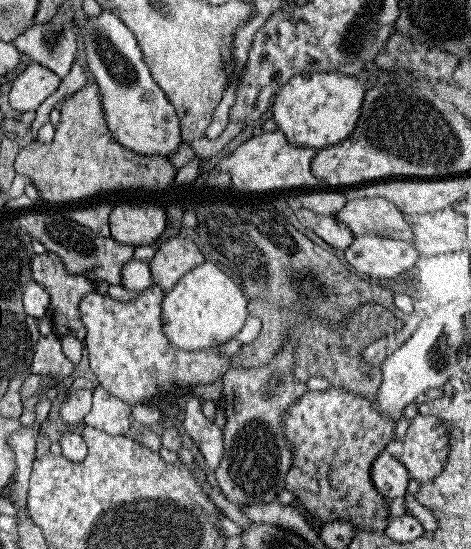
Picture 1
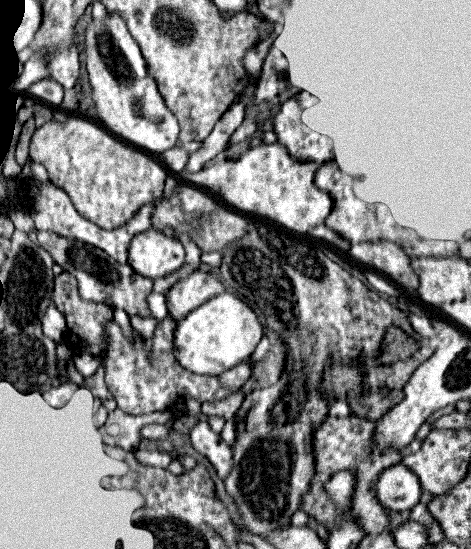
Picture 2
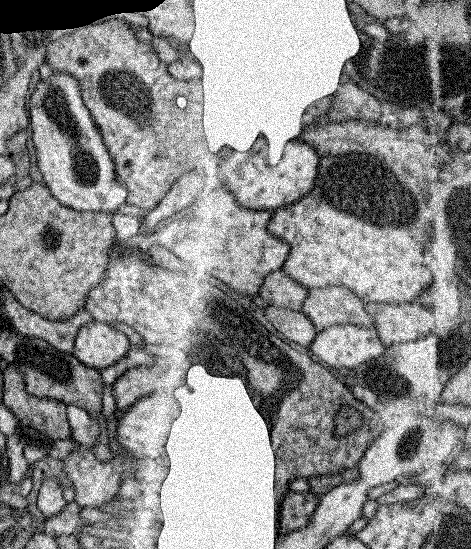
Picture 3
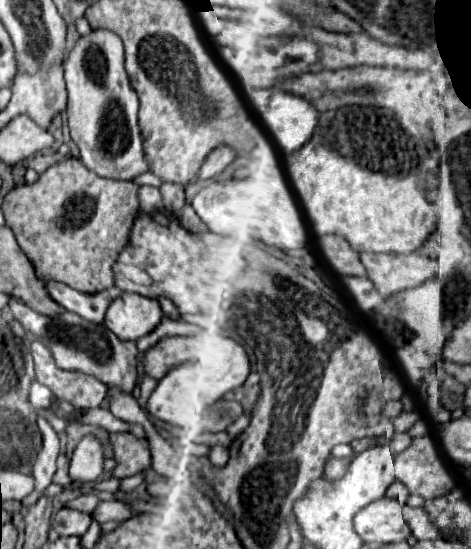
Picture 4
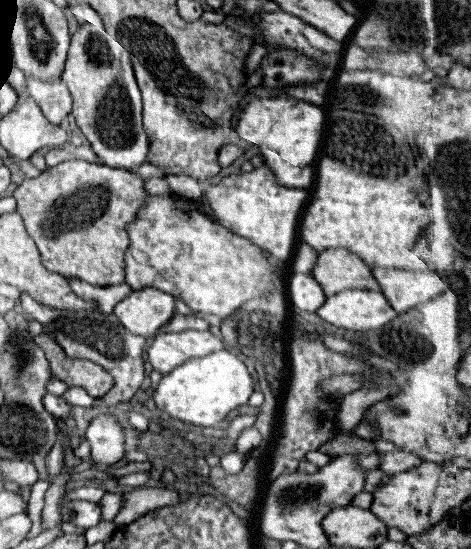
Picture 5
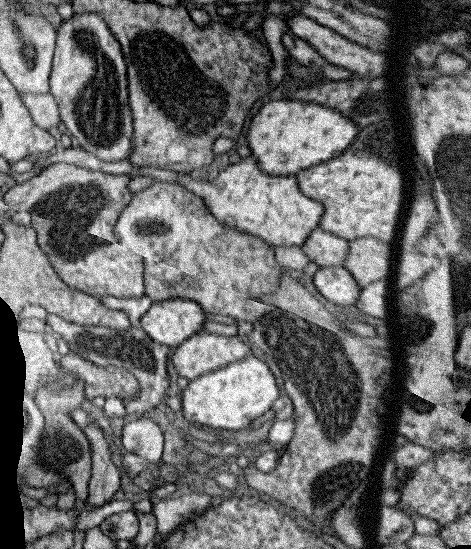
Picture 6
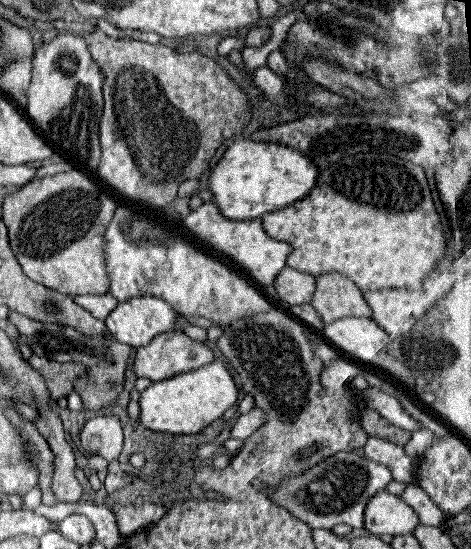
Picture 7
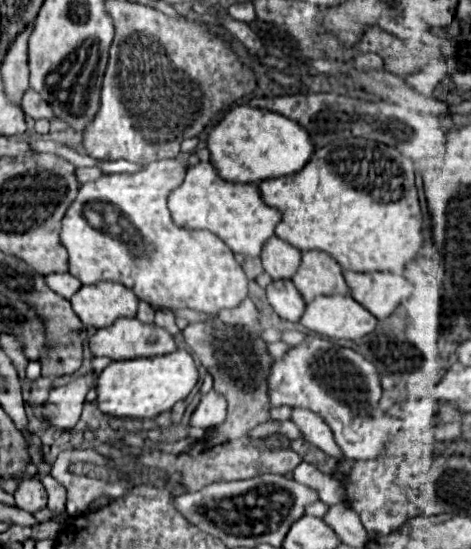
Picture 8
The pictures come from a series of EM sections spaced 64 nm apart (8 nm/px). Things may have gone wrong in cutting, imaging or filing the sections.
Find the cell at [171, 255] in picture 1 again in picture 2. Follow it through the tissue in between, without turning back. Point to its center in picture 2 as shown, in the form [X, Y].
[189, 294]

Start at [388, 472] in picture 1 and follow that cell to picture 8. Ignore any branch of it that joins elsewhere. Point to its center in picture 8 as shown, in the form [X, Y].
[310, 536]

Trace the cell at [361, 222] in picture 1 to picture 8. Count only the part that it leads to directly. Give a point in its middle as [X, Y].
[320, 275]

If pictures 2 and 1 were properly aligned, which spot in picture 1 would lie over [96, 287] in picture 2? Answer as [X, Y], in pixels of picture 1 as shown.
[78, 265]

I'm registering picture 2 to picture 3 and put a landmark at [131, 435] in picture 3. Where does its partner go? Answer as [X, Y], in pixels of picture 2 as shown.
[178, 349]

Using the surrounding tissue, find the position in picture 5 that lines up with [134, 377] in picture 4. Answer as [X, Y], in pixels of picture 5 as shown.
[144, 369]

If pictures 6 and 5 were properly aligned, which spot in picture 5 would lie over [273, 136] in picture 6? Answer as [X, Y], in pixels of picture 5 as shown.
[259, 133]

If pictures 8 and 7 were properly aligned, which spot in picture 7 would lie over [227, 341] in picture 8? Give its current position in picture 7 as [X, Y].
[265, 351]

